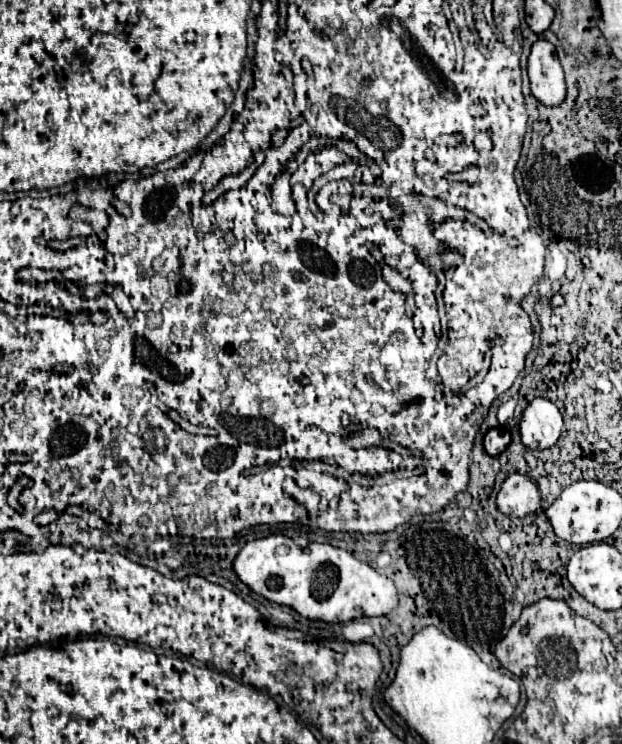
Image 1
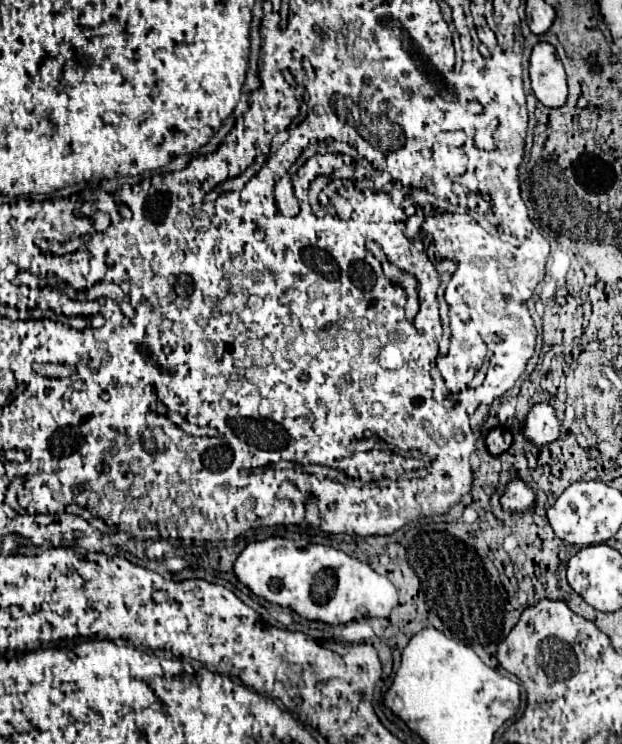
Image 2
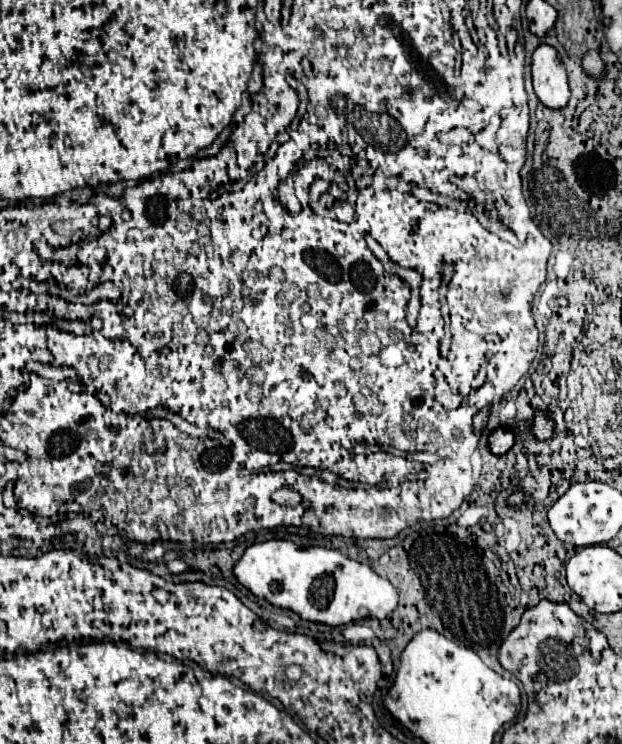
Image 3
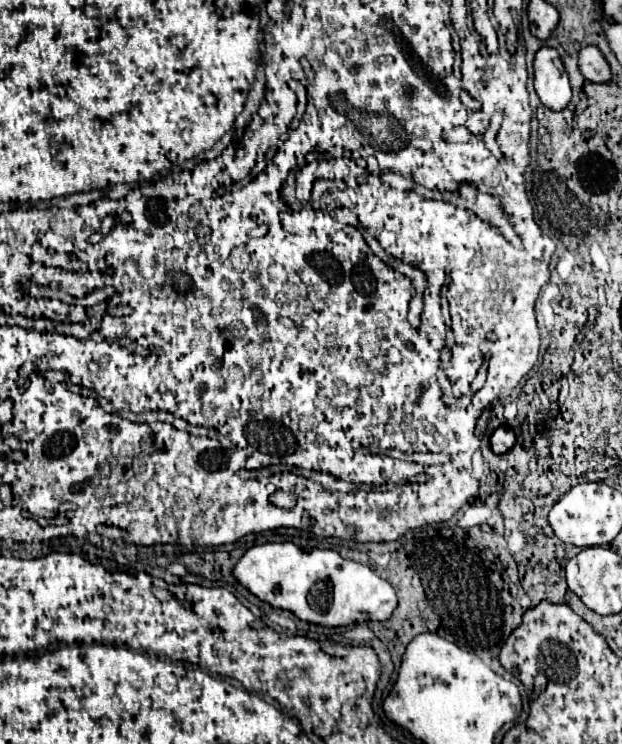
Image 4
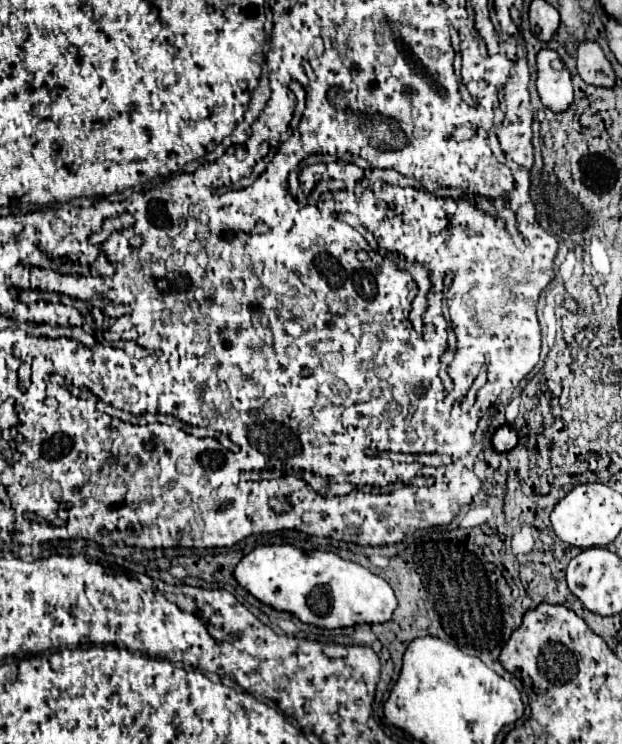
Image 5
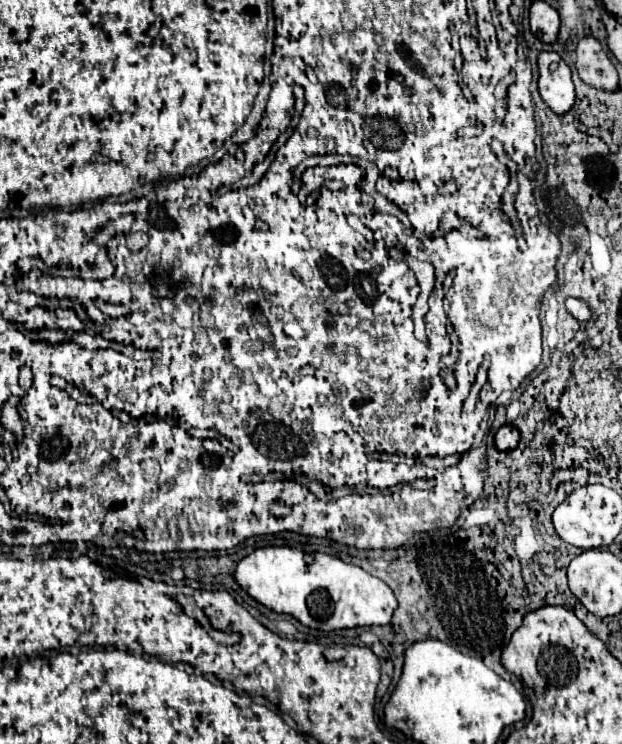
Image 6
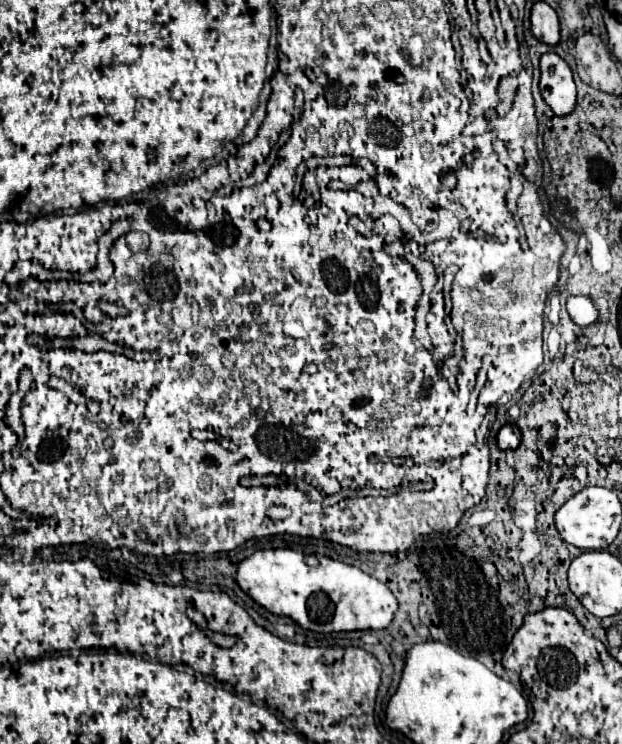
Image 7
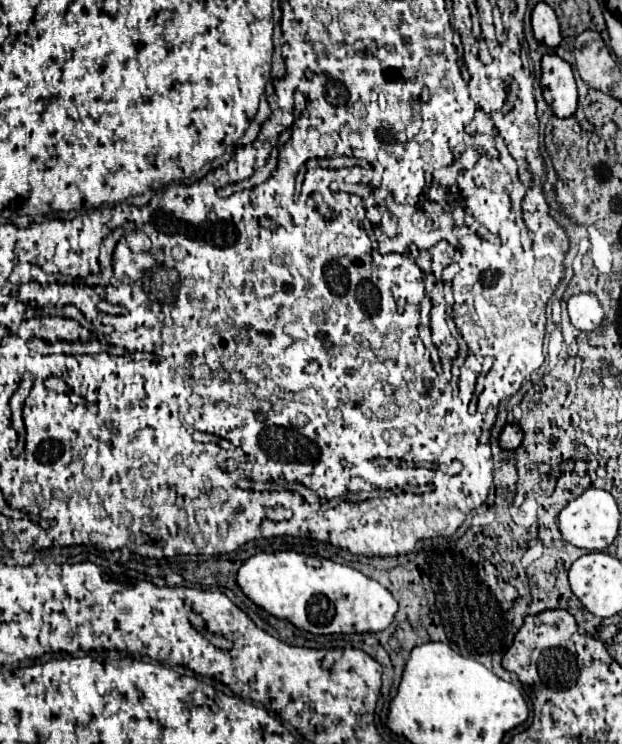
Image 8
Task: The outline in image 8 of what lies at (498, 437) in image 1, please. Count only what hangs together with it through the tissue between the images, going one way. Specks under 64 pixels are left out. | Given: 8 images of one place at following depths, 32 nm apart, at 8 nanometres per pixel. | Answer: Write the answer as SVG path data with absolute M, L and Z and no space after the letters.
M506 424L506 428L500 434L500 446L506 450L516 450L522 444L524 432L518 424Z

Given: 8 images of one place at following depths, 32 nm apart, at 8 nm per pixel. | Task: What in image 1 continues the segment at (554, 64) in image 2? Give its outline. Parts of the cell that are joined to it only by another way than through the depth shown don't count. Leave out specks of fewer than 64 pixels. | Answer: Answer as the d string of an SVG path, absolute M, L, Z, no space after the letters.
M538 40L528 58L528 78L532 94L546 106L560 106L566 100L566 80L554 46Z

